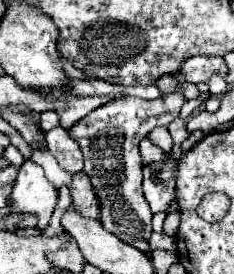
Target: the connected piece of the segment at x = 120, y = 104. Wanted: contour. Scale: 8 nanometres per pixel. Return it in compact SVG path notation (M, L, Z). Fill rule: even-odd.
M179 92L161 96L157 100L141 100L141 98L117 98L107 102L105 106L87 114L77 126L69 130L69 134L79 142L81 152L85 156L85 174L93 182L93 190L99 200L99 222L105 230L113 232L119 240L147 252L149 236L151 236L151 218L153 212L143 198L141 190L141 154L139 142L153 128L167 126L171 120L179 116L183 106L183 96Z

